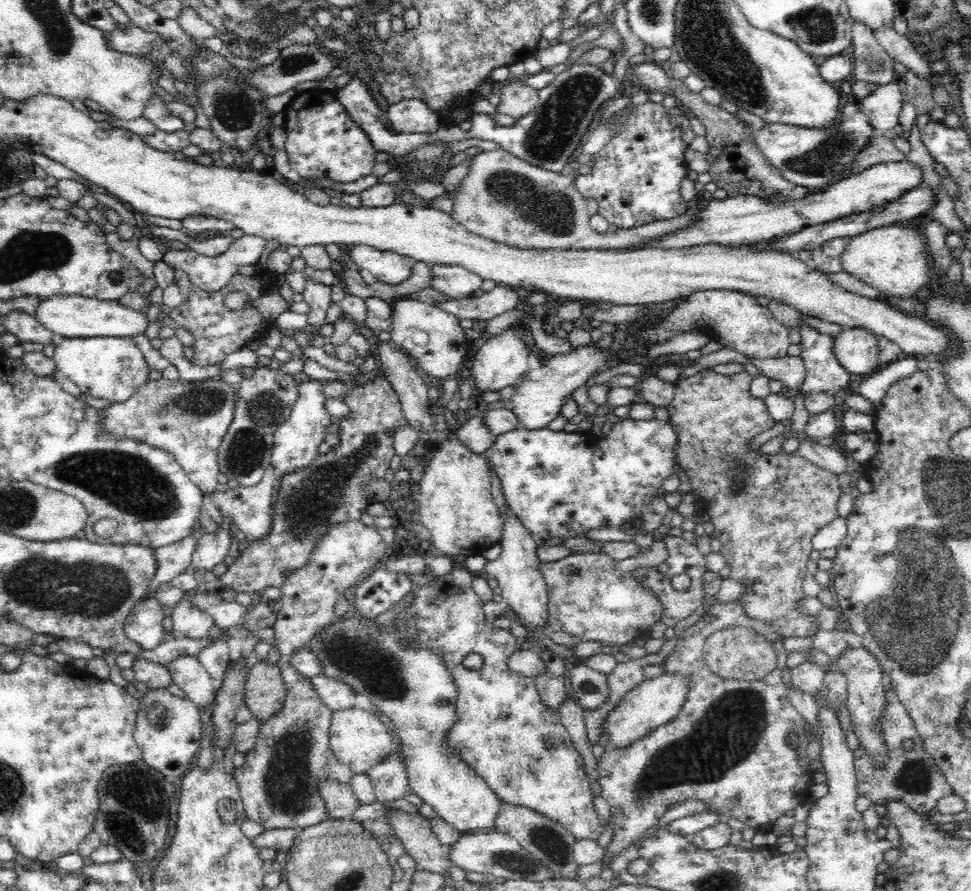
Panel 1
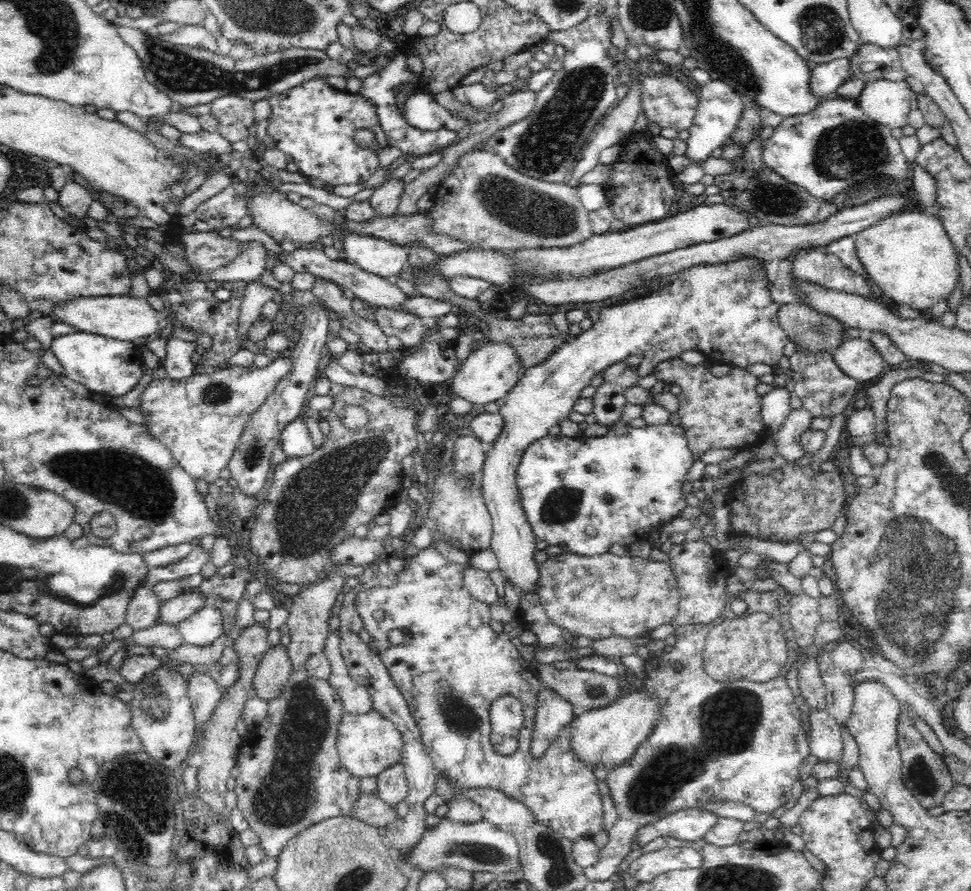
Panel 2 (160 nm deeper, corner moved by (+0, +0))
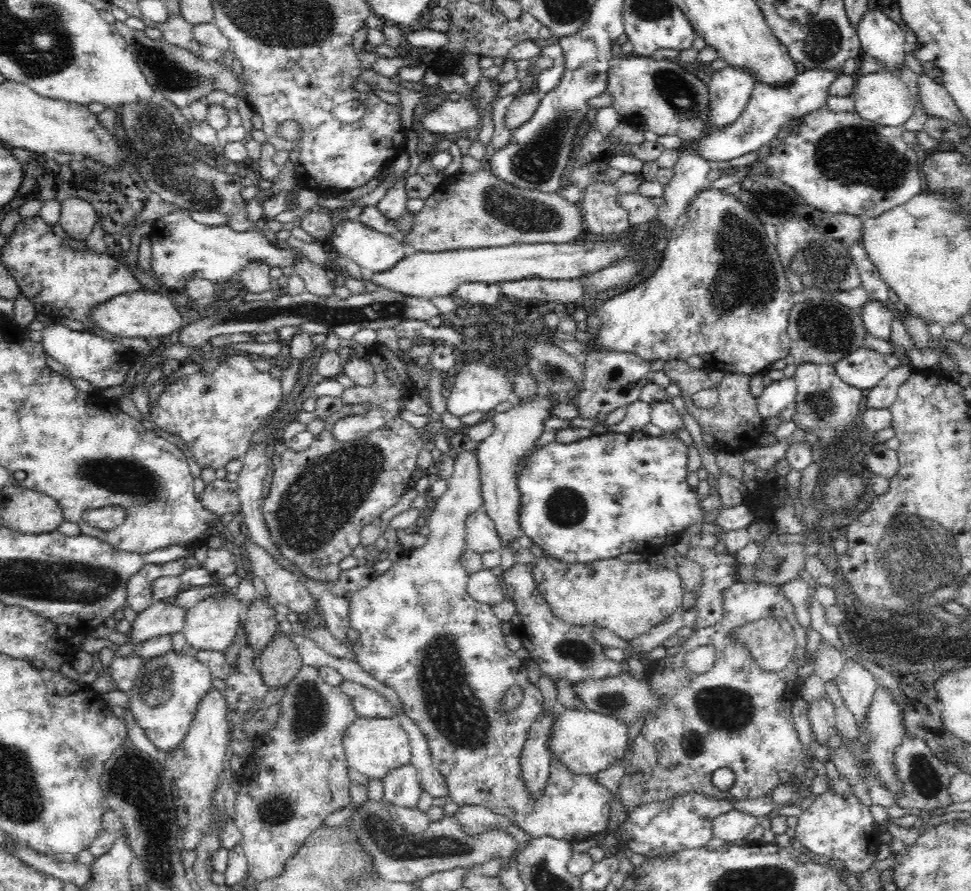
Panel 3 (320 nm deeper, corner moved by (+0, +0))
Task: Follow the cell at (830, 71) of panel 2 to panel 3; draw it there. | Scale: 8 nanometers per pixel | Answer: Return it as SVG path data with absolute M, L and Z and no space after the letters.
M826 69L806 70L796 76L790 88L773 89L772 86L757 84L752 97L743 114L724 130L718 130L700 142L696 142L698 155L708 162L724 162L732 160L754 151L758 151L765 144L769 144L782 131L788 130L788 122L799 119L810 111L819 110L827 105L830 84L838 78L842 71L828 71Z

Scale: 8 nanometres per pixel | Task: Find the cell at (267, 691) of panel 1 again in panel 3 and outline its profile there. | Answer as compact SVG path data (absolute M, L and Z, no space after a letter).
M277 634L260 654L260 674L269 689L288 685L303 662L292 634Z

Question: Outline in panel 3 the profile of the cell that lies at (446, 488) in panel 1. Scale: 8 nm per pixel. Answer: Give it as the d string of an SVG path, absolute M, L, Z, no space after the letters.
M483 508L468 514L468 518L465 519L465 533L467 548L476 553L497 552L503 548L501 546L500 535L496 532L496 525Z

